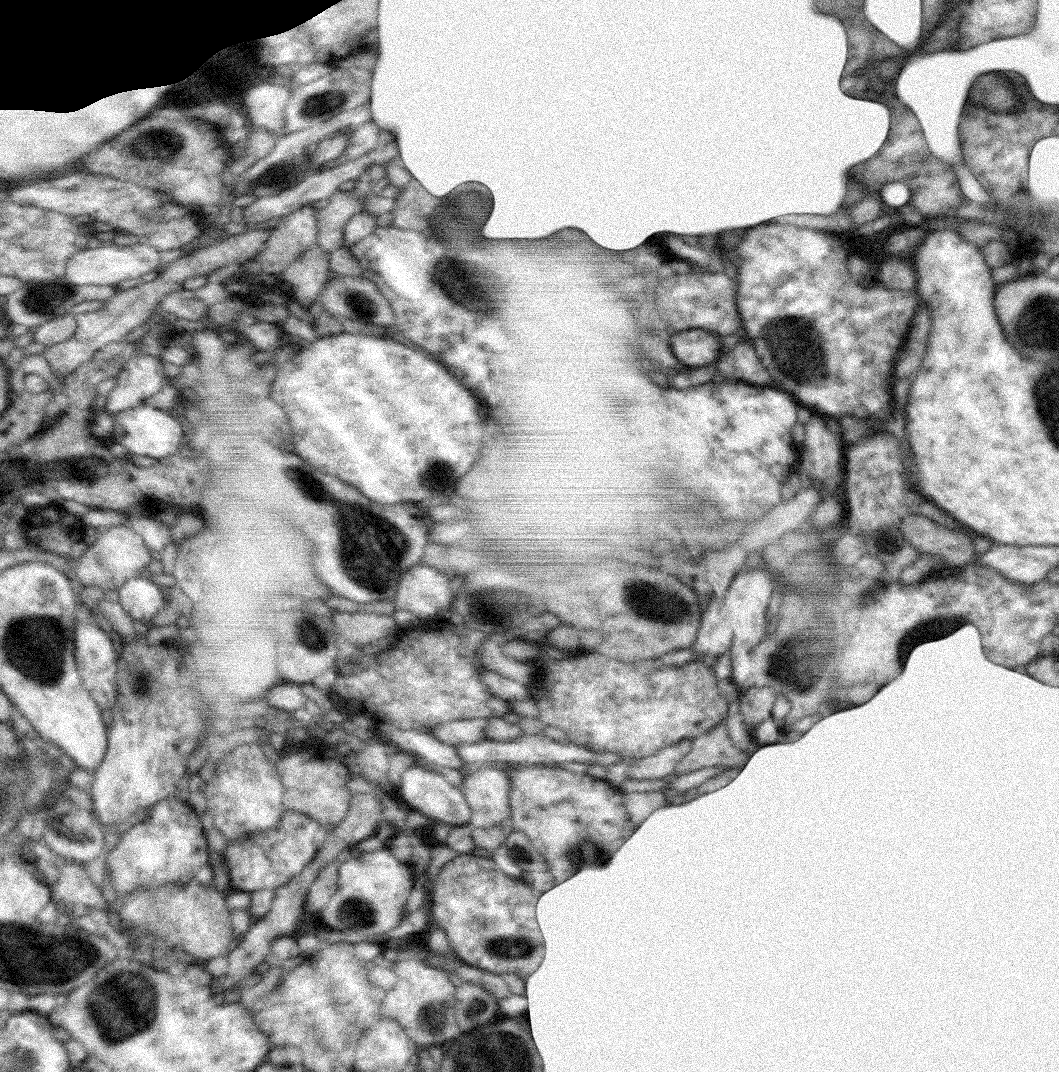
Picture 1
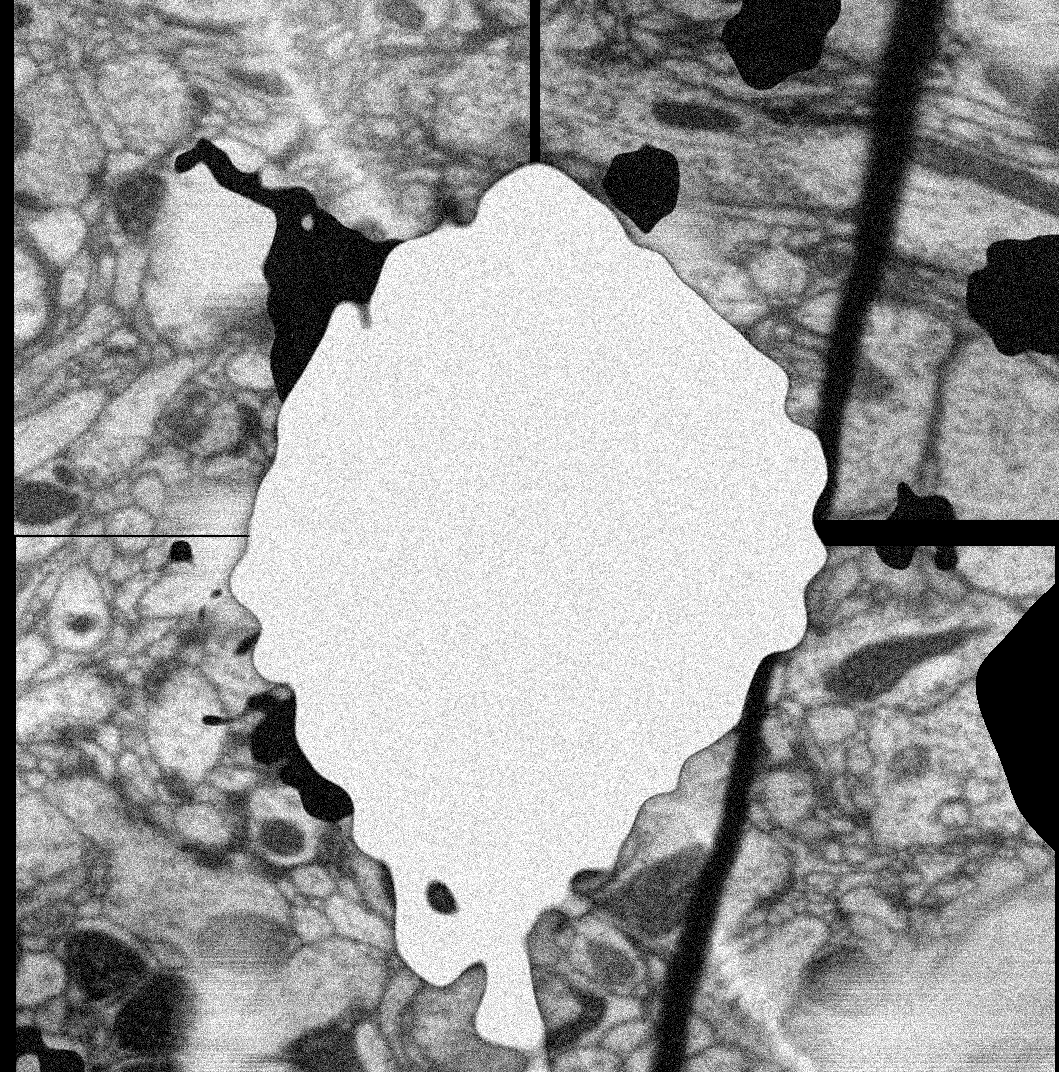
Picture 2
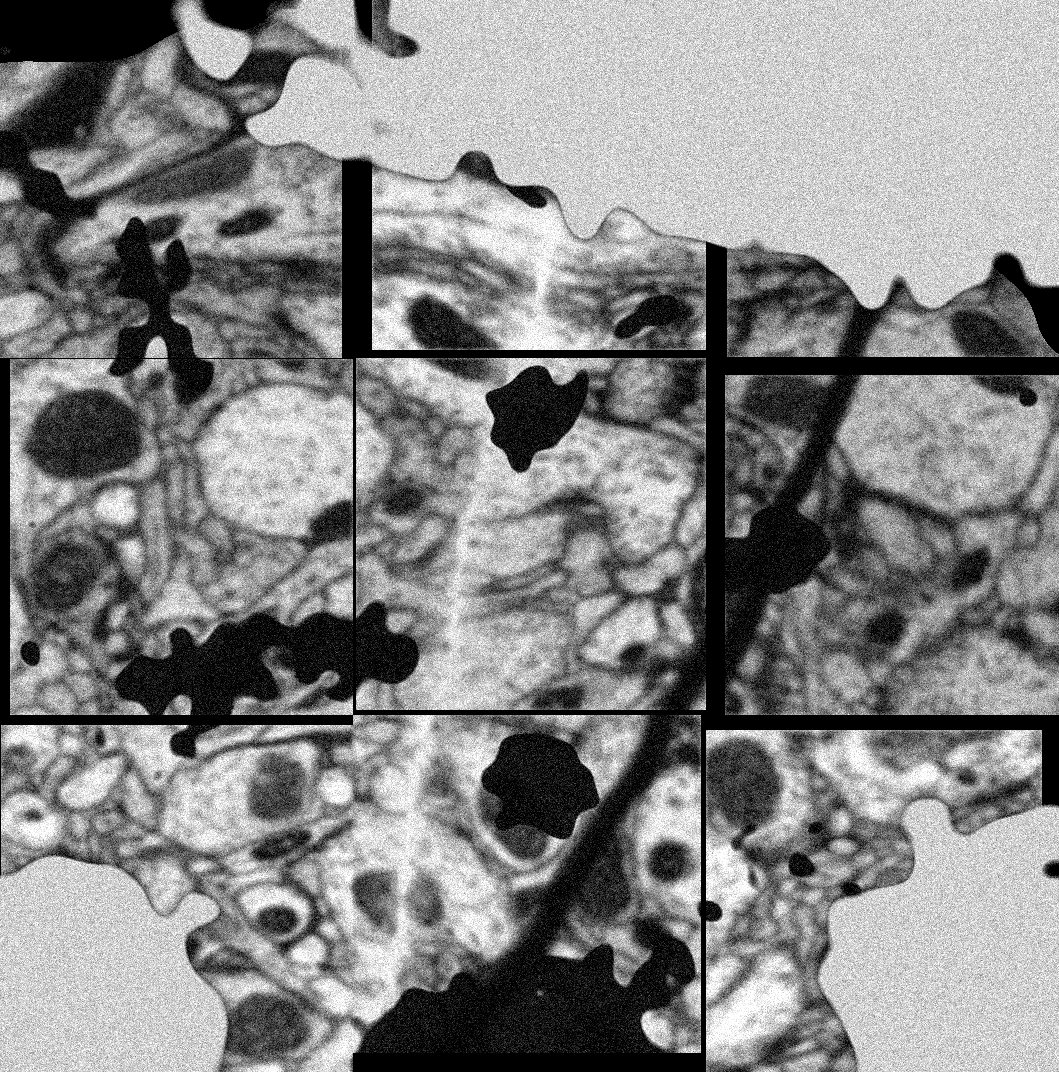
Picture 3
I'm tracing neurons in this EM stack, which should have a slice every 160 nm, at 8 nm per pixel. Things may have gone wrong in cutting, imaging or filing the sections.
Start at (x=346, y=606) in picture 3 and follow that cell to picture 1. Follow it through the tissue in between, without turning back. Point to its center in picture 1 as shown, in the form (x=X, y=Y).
(x=425, y=590)

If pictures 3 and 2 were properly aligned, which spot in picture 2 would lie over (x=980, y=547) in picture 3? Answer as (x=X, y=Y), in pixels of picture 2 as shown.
(x=989, y=632)

